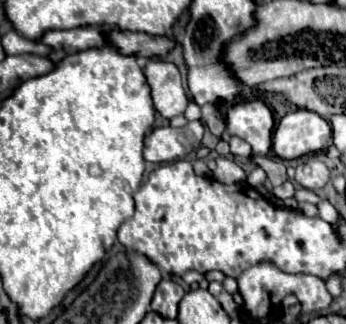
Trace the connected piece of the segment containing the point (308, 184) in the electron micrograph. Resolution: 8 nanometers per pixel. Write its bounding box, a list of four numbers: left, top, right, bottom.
[296,160,330,190]

